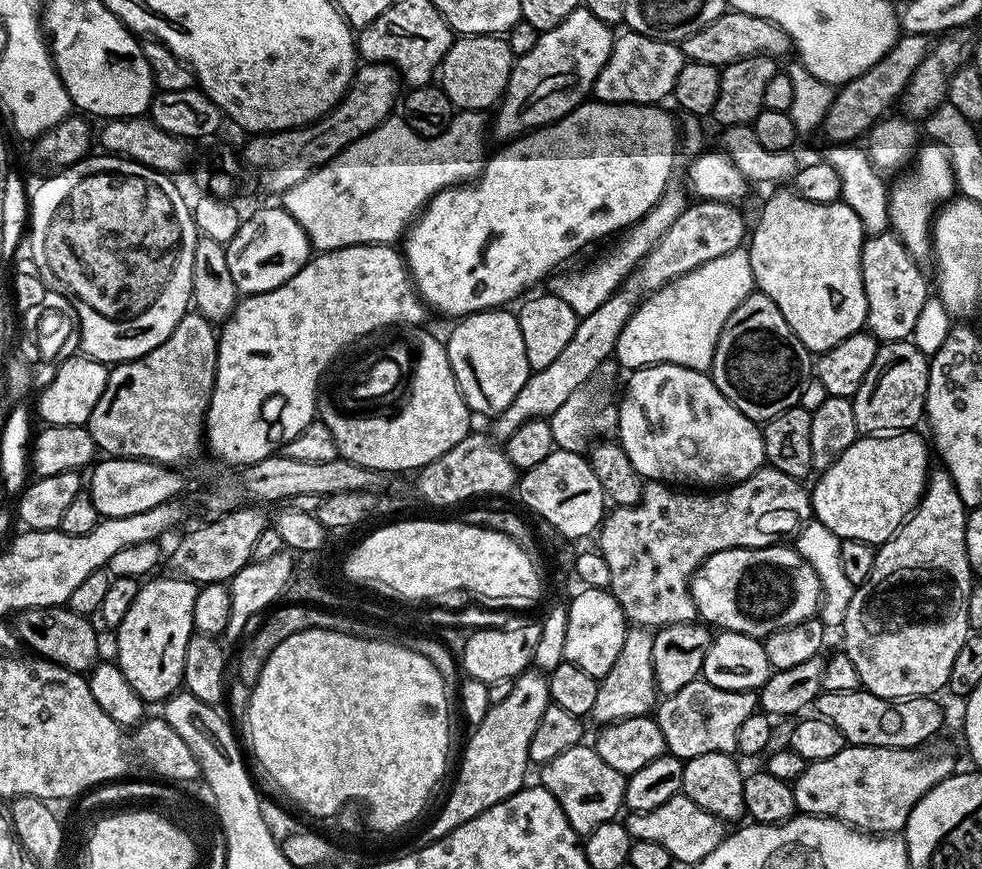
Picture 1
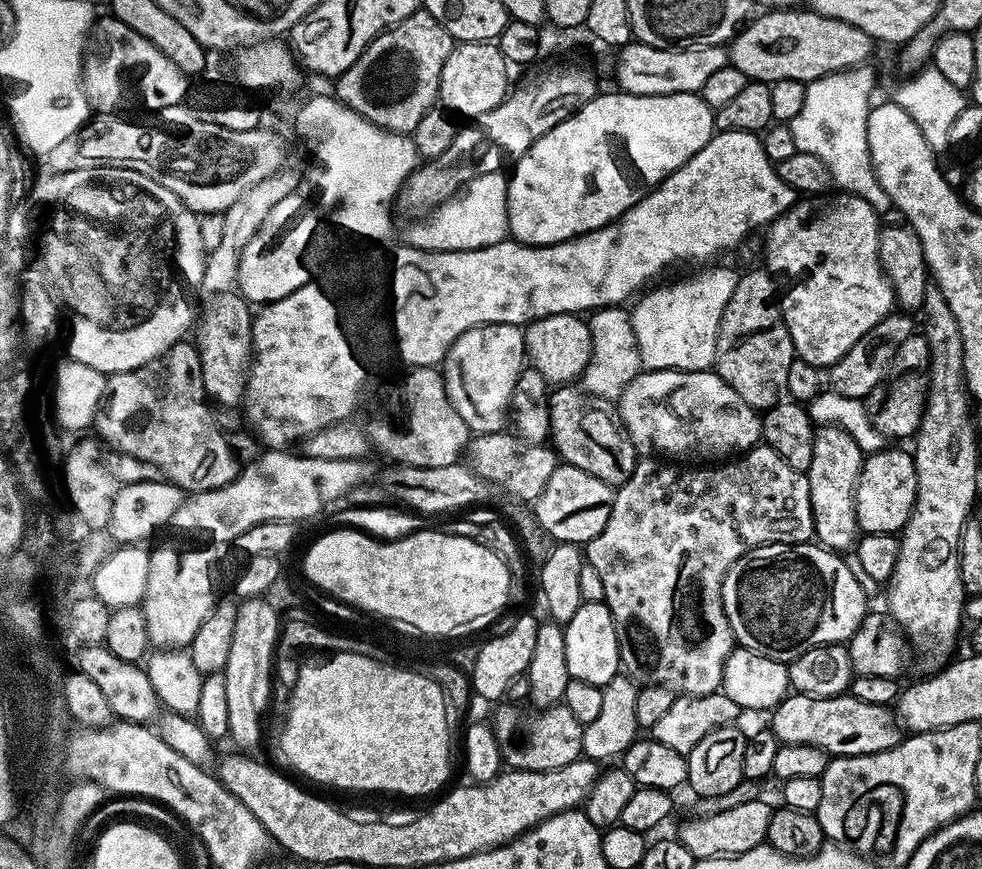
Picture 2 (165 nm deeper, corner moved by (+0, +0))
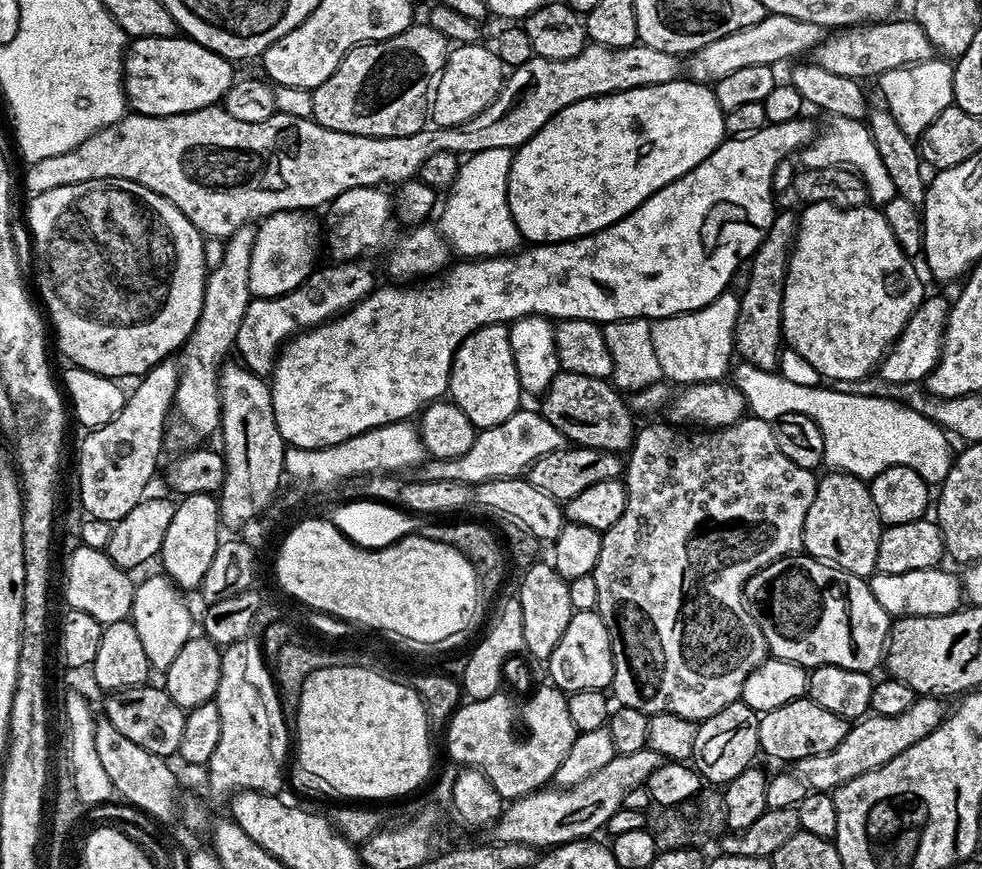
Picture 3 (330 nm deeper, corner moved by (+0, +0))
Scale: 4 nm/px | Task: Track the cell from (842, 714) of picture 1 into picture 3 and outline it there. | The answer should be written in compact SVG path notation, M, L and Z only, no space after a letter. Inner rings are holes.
M791 700L760 716L760 752L773 756L776 760L789 762L810 758L814 754L826 754L826 750L834 750L834 746L838 746L838 742L846 738L849 727L849 721L838 714L830 714L830 710L822 710L822 706L818 706L813 700Z

